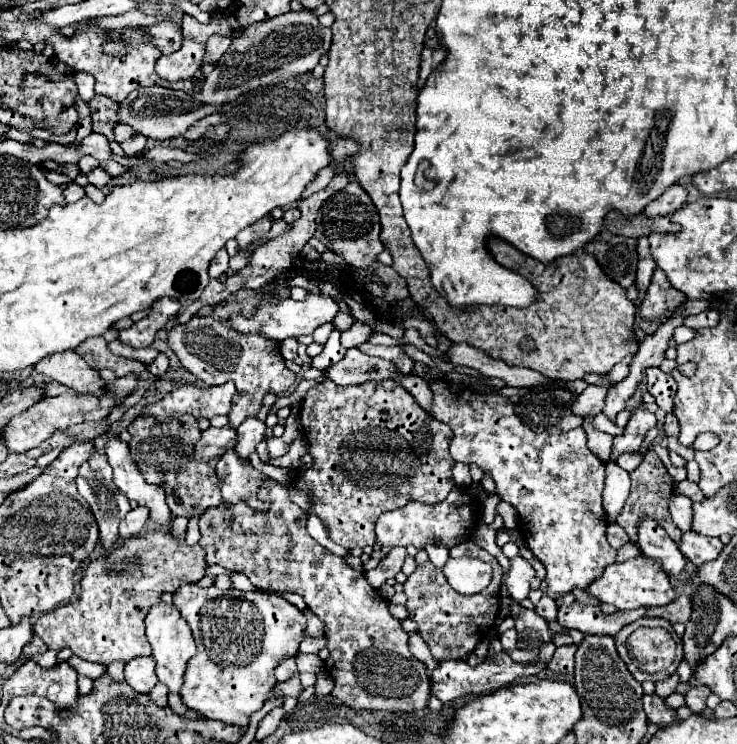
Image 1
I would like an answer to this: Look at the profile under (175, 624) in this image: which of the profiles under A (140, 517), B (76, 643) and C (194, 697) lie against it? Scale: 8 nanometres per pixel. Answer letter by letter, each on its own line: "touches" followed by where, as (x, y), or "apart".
A: apart
B: touches (144, 627)
C: touches (193, 640)

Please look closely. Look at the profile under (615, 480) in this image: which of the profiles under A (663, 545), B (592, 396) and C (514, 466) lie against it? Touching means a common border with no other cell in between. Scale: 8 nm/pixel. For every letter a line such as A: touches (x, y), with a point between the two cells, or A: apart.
A: apart
B: apart
C: touches (601, 495)

